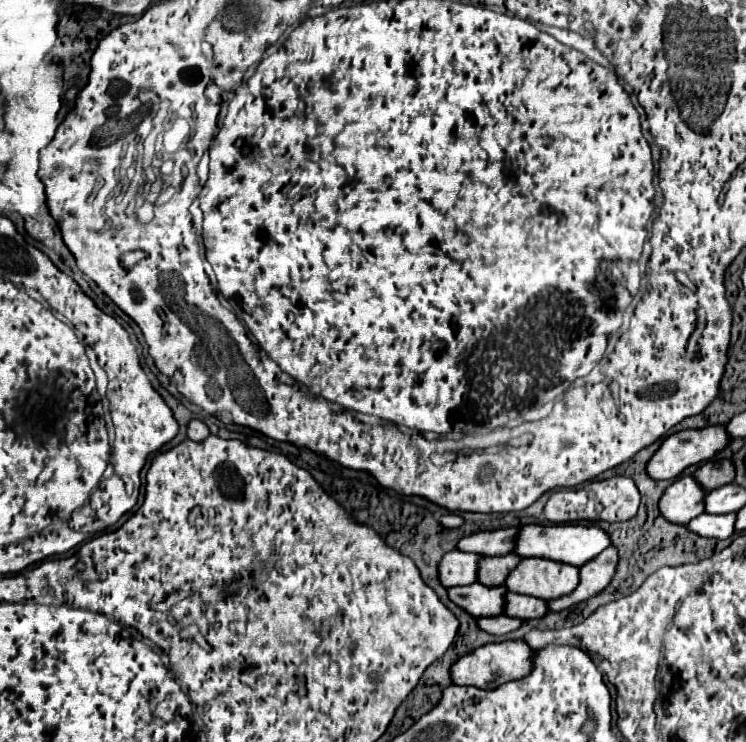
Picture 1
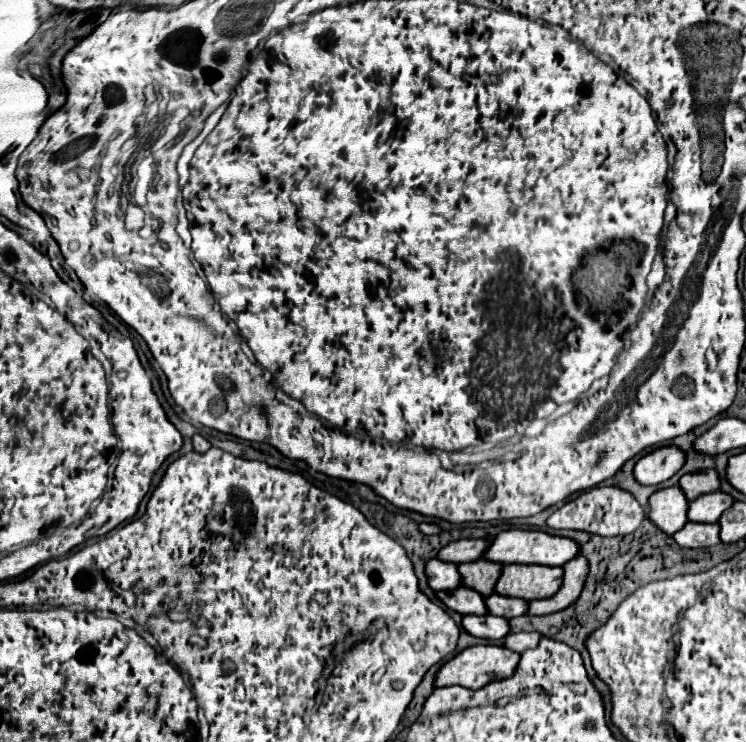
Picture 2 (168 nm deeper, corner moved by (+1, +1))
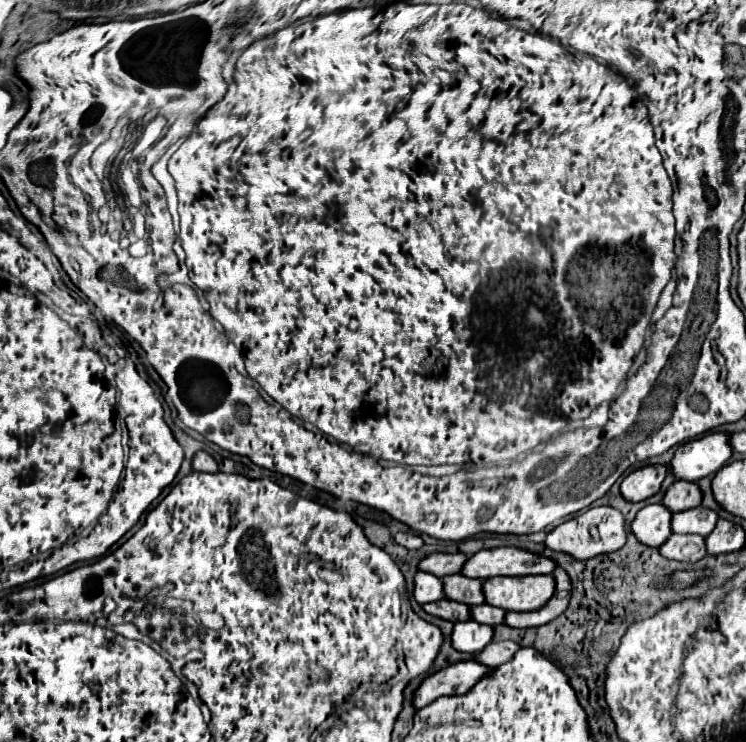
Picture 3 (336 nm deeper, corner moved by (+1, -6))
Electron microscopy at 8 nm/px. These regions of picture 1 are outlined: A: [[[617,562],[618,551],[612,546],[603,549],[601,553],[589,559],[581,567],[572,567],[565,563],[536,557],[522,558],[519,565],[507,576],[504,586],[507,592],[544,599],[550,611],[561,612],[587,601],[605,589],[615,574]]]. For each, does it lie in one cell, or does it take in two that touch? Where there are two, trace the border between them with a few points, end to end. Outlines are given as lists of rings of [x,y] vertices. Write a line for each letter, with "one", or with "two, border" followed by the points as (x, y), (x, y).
A: two, border (578, 567), (578, 581), (575, 586), (566, 594), (547, 601)

